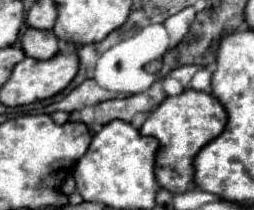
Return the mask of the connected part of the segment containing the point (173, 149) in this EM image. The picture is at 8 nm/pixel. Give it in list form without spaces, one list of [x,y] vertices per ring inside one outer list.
[[[184,90],[178,96],[166,98],[156,110],[150,112],[148,120],[140,128],[140,134],[154,136],[160,142],[156,152],[156,182],[160,188],[172,194],[184,194],[196,190],[194,182],[194,158],[200,148],[212,142],[226,126],[226,110],[224,106],[208,92]]]

